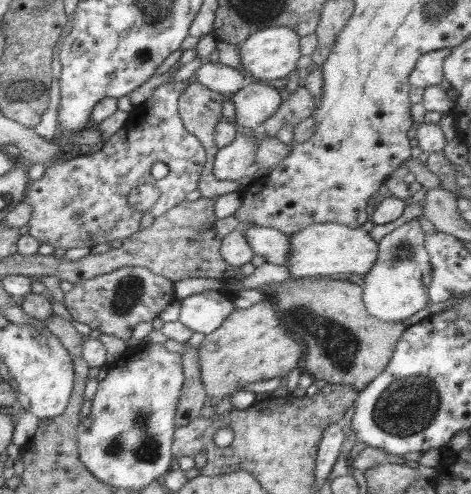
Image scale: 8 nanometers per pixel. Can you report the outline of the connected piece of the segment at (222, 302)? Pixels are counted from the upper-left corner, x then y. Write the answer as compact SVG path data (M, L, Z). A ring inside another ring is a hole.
M203 290L180 300L181 314L178 319L193 332L209 334L217 330L225 318L235 310L238 294L233 291Z

